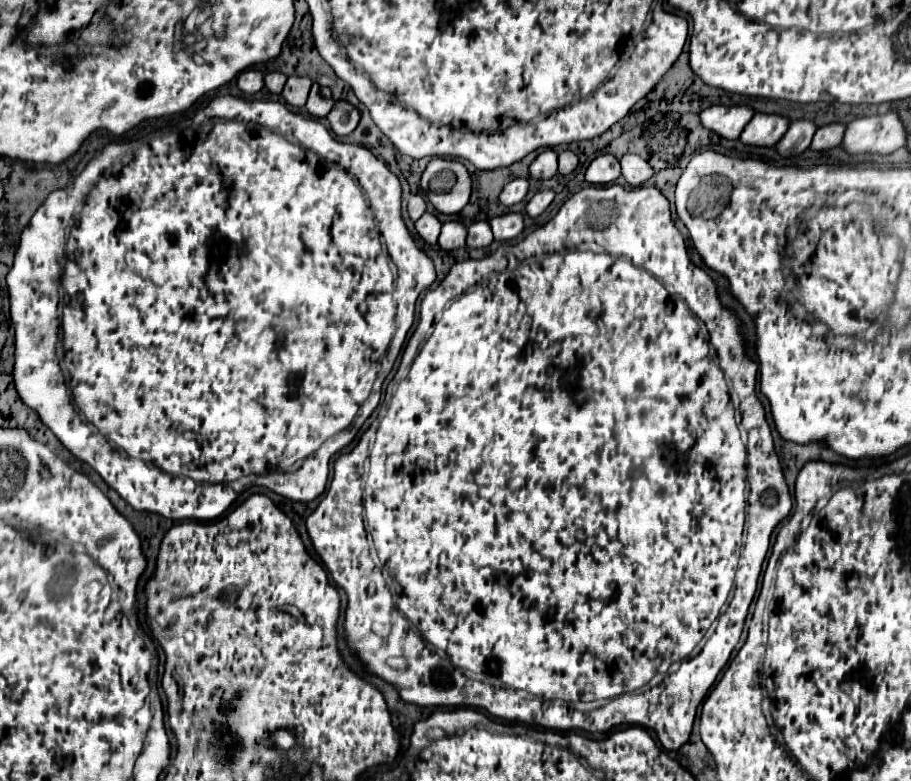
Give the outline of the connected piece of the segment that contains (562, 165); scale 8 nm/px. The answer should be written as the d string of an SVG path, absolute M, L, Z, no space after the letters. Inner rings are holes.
M565 150L559 154L559 174L573 172L577 168L577 164L579 164L579 158L571 150Z

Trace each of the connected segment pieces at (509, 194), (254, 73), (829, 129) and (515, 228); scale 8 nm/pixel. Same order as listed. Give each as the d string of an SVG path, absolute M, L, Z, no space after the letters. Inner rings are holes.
M515 178L515 180L511 180L511 182L507 182L503 186L503 192L499 194L499 200L505 206L513 206L513 204L517 204L517 202L521 202L525 198L527 190L529 190L527 178Z
M245 70L237 78L237 86L243 94L253 96L255 92L259 92L263 88L263 74L259 70Z
M833 122L833 124L821 126L821 128L815 132L815 136L813 136L811 148L813 148L813 150L827 150L827 148L839 146L841 140L843 140L845 130L847 130L847 124L841 124L841 122Z
M509 212L503 216L497 216L491 220L493 236L497 242L507 242L517 238L523 232L523 214L521 212Z

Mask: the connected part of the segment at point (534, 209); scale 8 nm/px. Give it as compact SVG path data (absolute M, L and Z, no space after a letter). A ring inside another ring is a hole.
M541 190L541 192L537 192L537 194L527 202L525 212L527 212L529 216L539 216L539 214L553 202L553 198L555 198L555 192L553 192L553 190Z

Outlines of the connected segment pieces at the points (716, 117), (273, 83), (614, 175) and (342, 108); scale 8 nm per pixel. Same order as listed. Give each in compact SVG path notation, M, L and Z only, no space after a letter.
M709 106L701 112L701 122L705 128L717 132L719 136L737 140L753 114L755 112L749 106Z
M269 72L269 74L265 74L265 86L273 94L281 94L281 90L285 86L285 80L287 80L287 76L281 74L281 72Z
M603 154L603 156L597 156L587 172L585 172L585 180L589 184L611 184L615 182L617 178L621 176L621 166L619 166L619 160L611 154Z
M339 100L335 102L335 106L331 108L331 112L327 114L327 120L329 120L329 126L331 130L337 134L337 136L347 136L355 130L357 122L359 122L359 110L345 102L345 100Z

